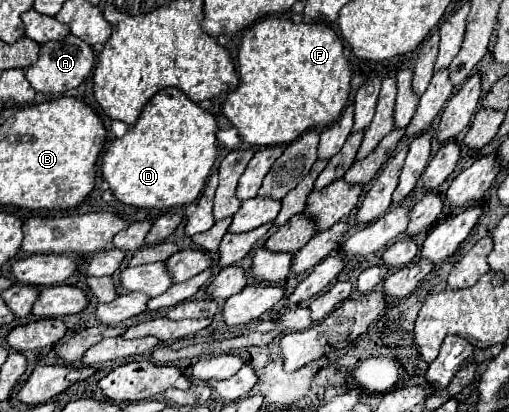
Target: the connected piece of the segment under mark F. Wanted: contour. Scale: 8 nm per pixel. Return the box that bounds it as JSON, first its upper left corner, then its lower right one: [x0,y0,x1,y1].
[223,16,351,148]

